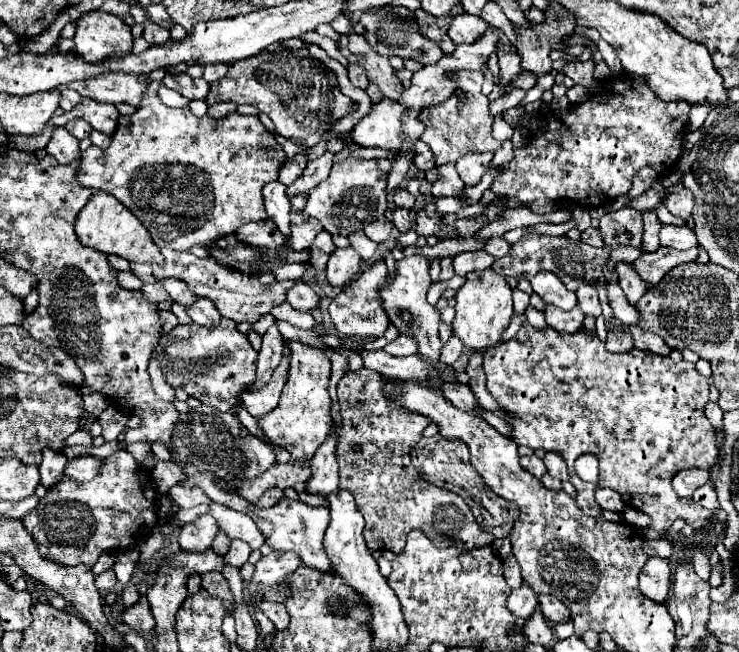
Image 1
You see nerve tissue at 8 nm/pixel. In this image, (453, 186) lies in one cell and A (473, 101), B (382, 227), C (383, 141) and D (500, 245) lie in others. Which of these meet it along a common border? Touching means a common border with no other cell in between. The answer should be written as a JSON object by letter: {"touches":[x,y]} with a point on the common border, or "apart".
{"A":{"touches":[446,163]},"B":"apart","C":"apart","D":"apart"}

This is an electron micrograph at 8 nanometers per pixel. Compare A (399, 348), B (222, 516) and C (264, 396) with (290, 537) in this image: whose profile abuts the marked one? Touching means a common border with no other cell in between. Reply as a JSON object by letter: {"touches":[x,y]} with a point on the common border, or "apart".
{"A":"apart","B":{"touches":[245,515]},"C":"apart"}

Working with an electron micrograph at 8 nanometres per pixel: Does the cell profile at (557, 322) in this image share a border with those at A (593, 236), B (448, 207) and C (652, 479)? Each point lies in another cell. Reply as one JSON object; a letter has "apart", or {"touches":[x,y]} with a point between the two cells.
{"A":"apart","B":"apart","C":{"touches":[562,331]}}

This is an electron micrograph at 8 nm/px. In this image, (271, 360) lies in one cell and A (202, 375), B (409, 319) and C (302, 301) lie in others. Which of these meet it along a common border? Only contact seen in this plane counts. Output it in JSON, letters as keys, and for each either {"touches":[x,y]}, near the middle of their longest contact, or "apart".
{"A":{"touches":[256,370]},"B":"apart","C":"apart"}

